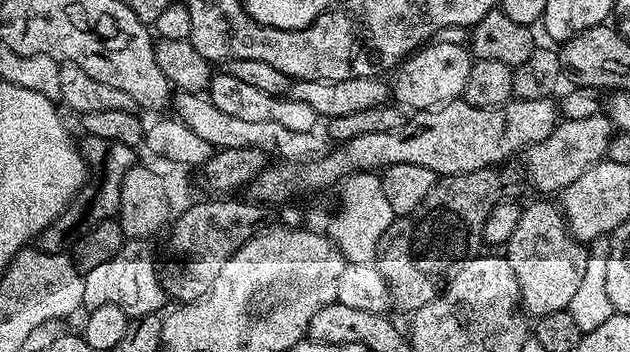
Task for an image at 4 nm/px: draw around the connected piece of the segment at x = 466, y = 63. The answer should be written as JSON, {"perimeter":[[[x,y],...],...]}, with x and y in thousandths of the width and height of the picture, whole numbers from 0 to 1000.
{"perimeter":[[[698,116],[681,119],[667,142],[654,148],[633,190],[627,193],[621,216],[624,224],[619,224],[619,270],[633,301],[656,318],[678,315],[681,304],[698,304],[735,273],[740,219],[746,219],[752,159],[741,131],[729,134],[724,122],[692,119]]]}

